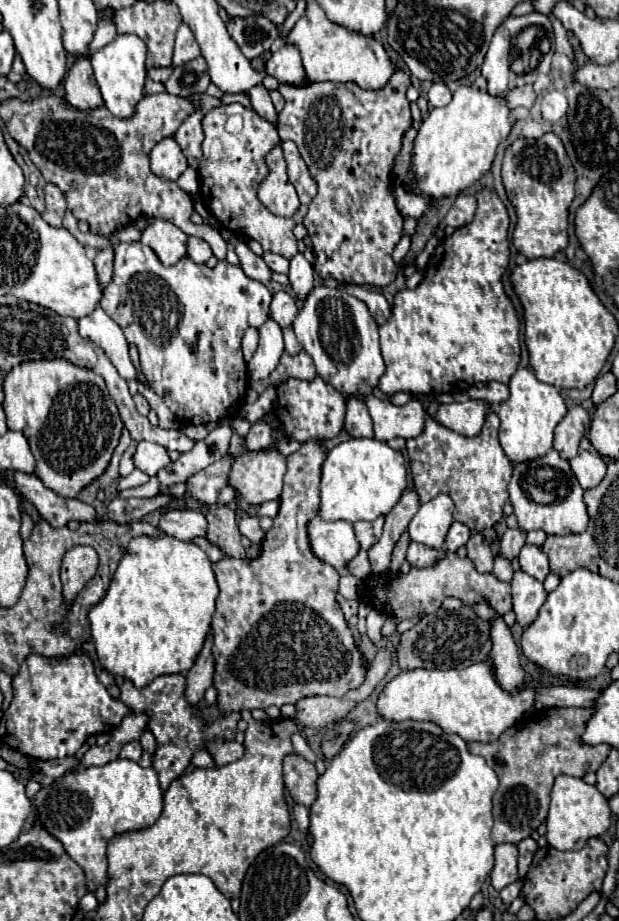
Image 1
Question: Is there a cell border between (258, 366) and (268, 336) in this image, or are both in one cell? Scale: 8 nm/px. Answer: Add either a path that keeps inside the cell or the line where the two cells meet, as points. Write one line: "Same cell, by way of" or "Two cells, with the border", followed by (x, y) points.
Same cell, by way of (265, 361)

